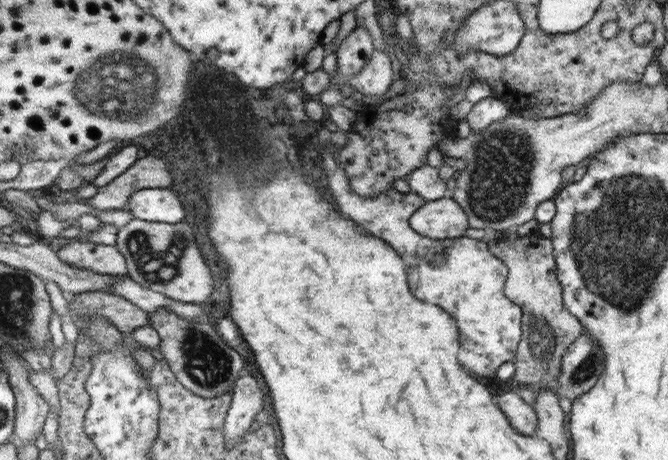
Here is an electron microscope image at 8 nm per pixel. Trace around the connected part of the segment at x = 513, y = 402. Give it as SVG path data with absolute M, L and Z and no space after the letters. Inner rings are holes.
M509 391L498 396L502 413L510 421L510 425L518 430L519 434L532 436L536 430L536 414L532 406L527 405L517 392Z

